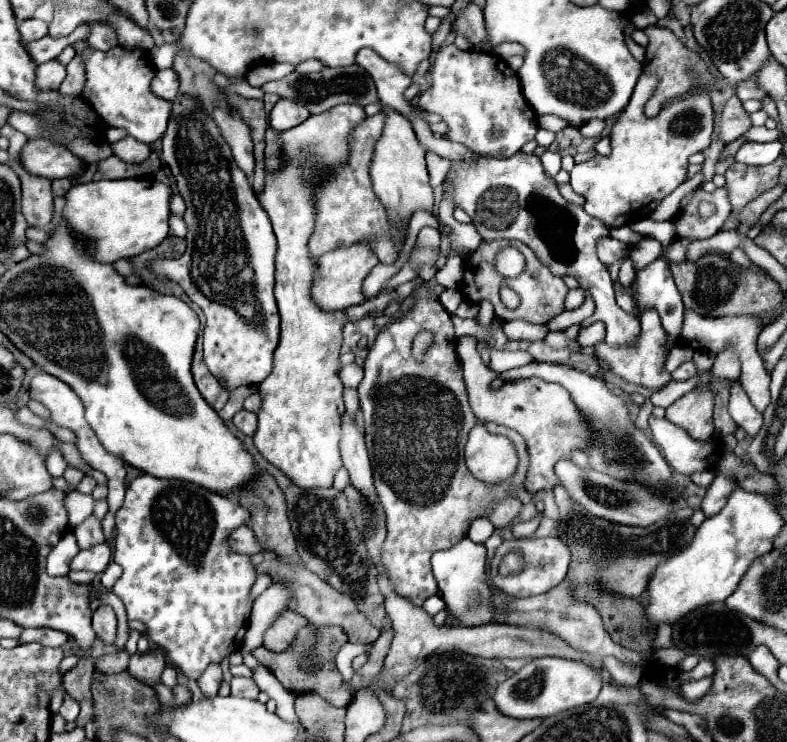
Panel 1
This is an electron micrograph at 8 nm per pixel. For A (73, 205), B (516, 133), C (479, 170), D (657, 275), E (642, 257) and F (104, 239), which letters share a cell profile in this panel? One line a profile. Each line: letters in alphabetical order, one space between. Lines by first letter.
A F
B
C
D
E

